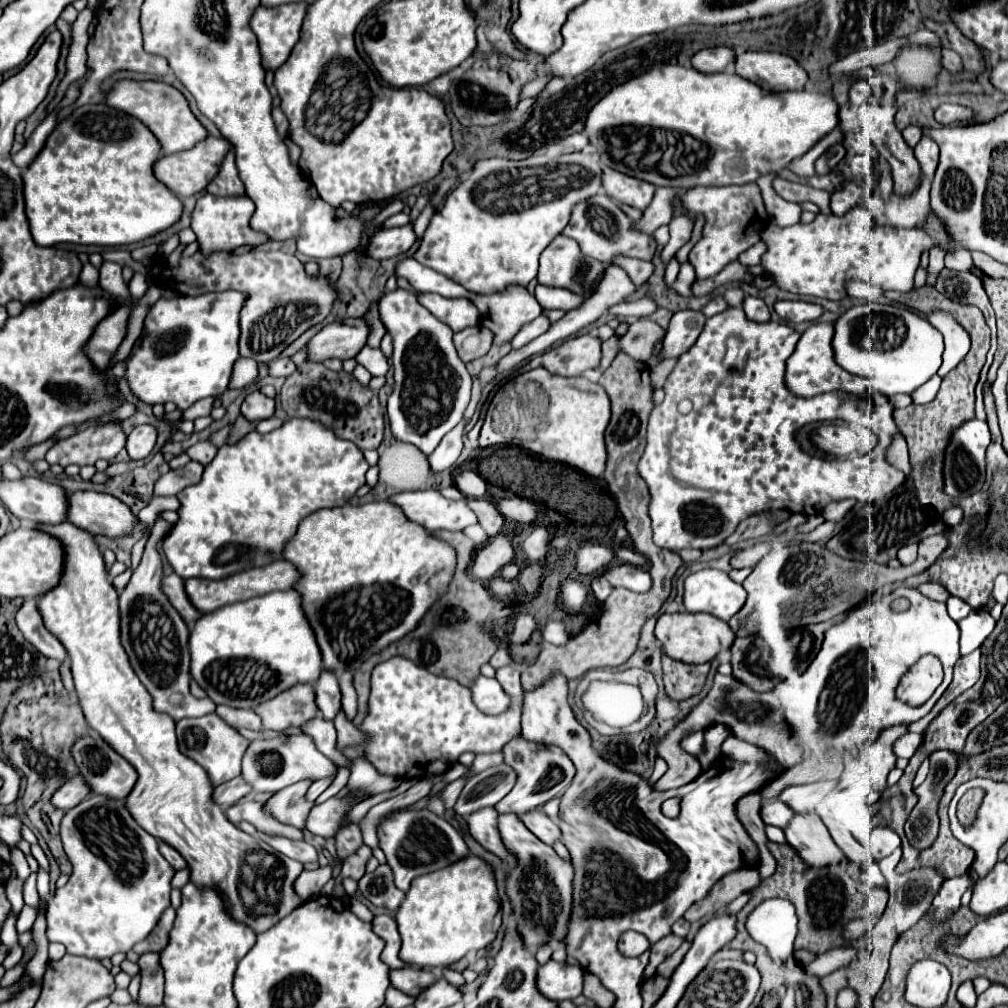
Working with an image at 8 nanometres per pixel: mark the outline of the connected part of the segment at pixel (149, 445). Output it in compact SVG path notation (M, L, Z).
M139 425L127 437L127 451L131 459L145 459L157 443L157 429L153 425Z

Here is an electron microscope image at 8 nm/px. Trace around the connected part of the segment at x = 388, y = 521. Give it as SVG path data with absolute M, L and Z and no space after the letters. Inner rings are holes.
M371 501L365 505L343 505L343 507L333 507L333 509L319 509L315 513L311 513L309 517L305 517L305 521L301 521L297 535L293 537L293 541L289 541L287 549L285 549L285 559L291 561L293 565L297 565L297 569L301 569L303 577L301 581L295 585L295 589L299 593L303 593L303 609L309 617L309 623L313 625L313 631L317 635L317 643L321 647L321 655L323 655L323 665L327 671L333 673L343 673L347 669L357 671L369 657L373 657L375 653L379 653L381 649L389 647L391 643L403 639L407 633L415 631L419 627L419 623L423 621L425 613L447 593L449 581L455 575L455 567L457 567L457 551L443 539L437 539L435 535L431 535L429 531L425 531L425 527L421 527L415 521L409 521L407 515L403 513L403 509L399 509L399 505L389 501Z

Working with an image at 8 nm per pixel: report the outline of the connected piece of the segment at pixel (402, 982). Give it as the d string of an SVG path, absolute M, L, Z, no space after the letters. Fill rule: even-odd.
M405 967L399 971L391 971L391 985L397 987L399 991L407 995L421 995L427 987L435 983L435 975L429 969L419 969L419 967Z

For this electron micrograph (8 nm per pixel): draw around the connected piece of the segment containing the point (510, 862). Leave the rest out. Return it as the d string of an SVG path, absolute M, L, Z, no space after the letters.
M485 807L477 813L471 813L467 817L467 827L469 827L469 833L471 837L481 845L485 847L487 851L495 853L509 869L513 869L515 865L515 855L509 853L499 837L499 829L497 829L497 811L495 807Z

